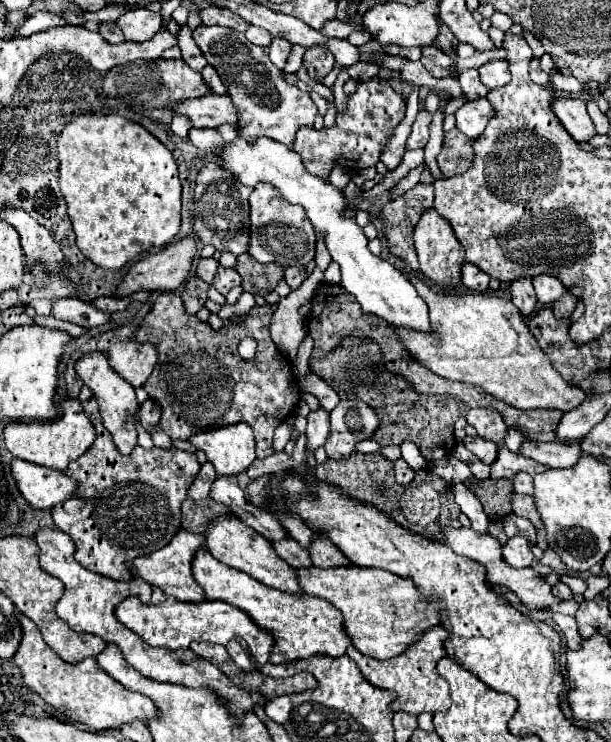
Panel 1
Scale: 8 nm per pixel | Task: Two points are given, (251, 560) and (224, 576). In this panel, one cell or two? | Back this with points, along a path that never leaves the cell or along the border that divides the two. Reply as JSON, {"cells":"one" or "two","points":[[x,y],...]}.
{"cells":"two","points":[[207,549],[213,555],[213,558],[222,562],[225,566],[240,570],[265,586],[270,586],[287,594],[306,595]]}

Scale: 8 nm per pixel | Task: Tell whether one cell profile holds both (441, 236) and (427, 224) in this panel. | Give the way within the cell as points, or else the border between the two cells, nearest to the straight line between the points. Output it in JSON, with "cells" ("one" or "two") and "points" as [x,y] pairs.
{"cells":"one","points":[[432,233]]}

